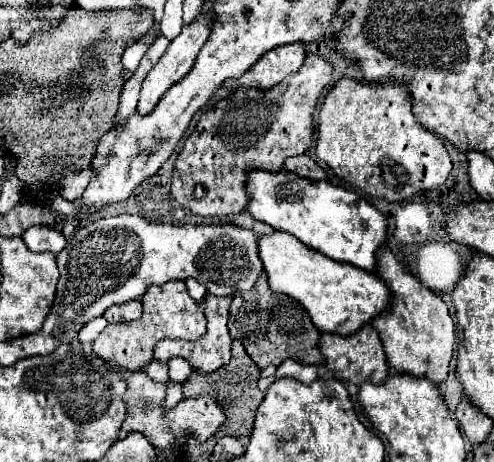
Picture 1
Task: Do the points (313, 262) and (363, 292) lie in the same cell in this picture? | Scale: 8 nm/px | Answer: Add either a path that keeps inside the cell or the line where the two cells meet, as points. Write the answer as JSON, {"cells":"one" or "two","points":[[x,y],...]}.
{"cells":"one","points":[[352,273],[357,288]]}

